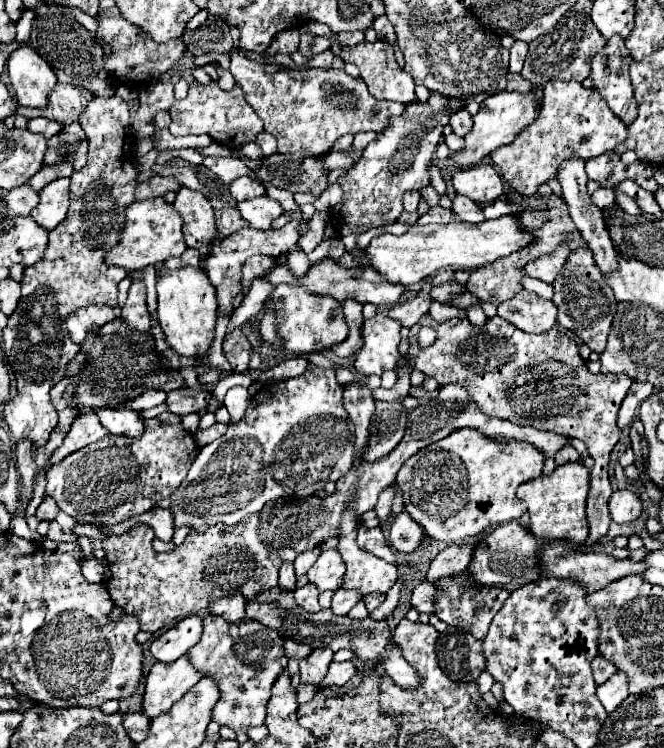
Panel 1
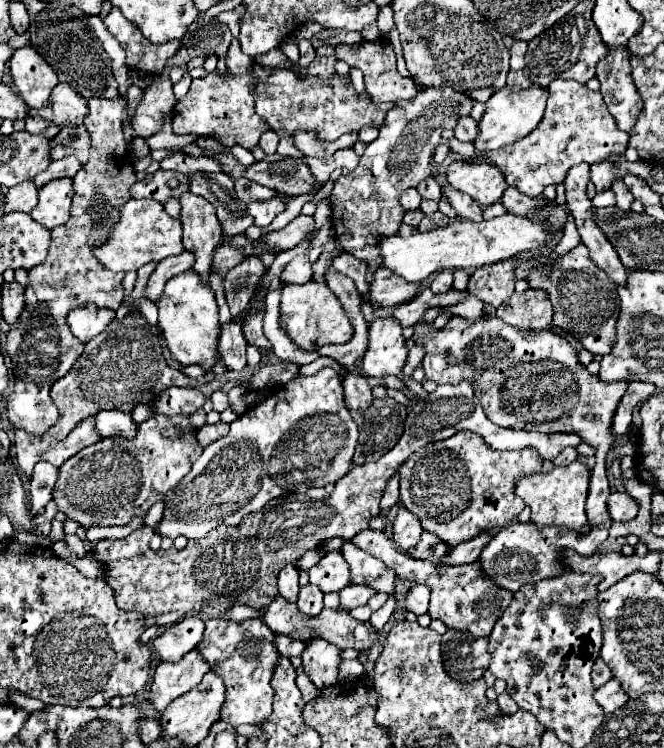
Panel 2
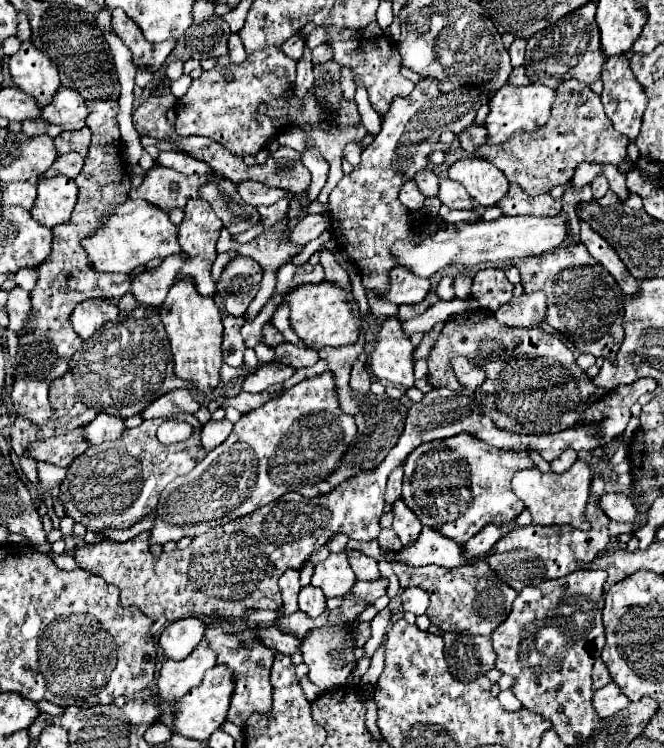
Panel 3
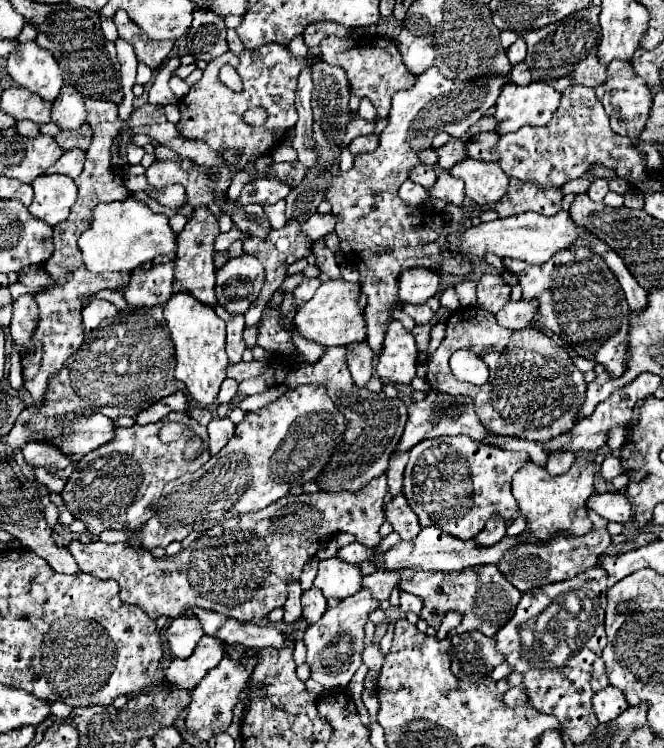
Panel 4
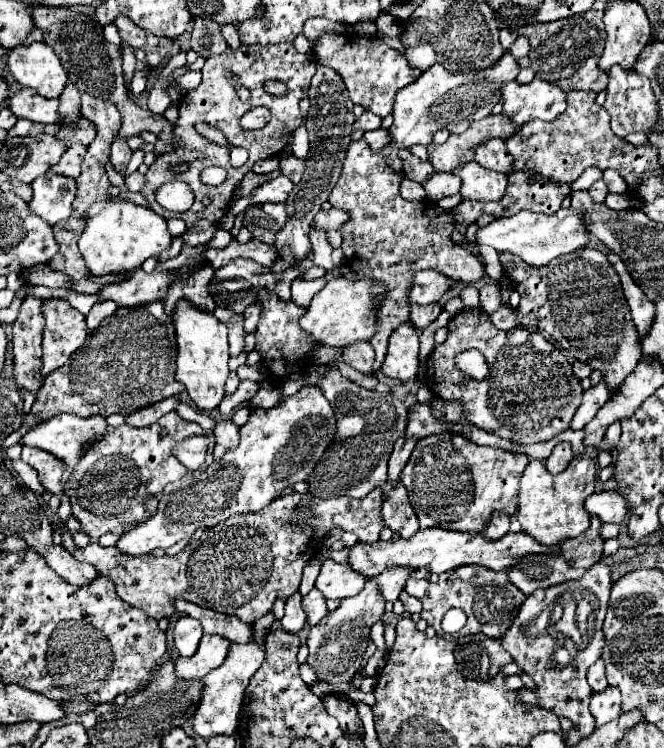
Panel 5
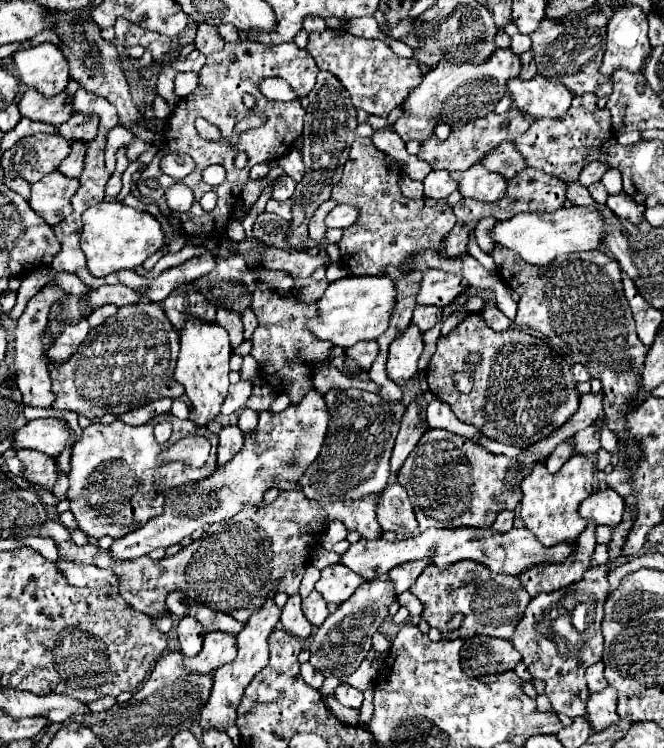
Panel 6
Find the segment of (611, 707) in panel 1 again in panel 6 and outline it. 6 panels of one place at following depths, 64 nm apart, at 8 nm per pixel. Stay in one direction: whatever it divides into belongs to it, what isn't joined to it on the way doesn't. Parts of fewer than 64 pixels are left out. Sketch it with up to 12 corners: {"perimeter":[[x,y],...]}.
{"perimeter":[[610,686],[586,704],[592,730],[618,722],[618,692]]}

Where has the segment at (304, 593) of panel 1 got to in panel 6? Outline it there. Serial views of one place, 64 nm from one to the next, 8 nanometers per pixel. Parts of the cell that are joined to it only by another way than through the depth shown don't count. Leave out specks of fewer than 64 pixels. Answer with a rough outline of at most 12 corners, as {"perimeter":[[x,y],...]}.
{"perimeter":[[316,590],[302,600],[312,626],[328,616],[326,600]]}

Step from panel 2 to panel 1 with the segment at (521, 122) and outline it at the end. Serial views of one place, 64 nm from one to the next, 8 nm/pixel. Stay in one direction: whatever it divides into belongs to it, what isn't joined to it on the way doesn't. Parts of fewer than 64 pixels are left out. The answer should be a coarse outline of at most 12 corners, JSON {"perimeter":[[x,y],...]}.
{"perimeter":[[536,96],[482,102],[454,168],[480,164],[538,116]]}

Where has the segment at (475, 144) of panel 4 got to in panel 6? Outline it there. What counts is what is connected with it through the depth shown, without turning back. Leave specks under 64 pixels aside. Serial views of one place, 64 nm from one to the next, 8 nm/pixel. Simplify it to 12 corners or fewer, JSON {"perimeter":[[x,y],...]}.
{"perimeter":[[502,142],[486,152],[486,170],[512,178],[526,168],[516,148]]}

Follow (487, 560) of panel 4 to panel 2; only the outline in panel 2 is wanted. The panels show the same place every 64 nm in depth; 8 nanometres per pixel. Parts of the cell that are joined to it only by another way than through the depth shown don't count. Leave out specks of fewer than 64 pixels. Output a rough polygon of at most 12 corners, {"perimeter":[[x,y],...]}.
{"perimeter":[[422,532],[420,544],[408,554],[412,558],[440,562],[448,544]]}

